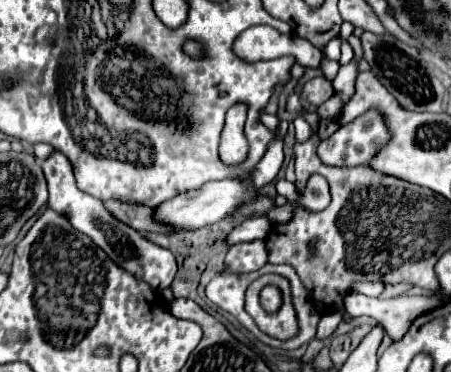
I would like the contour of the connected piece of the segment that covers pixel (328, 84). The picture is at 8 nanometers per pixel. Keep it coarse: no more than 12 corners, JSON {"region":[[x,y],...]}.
{"region":[[314,77],[304,85],[304,97],[320,107],[334,95],[332,81]]}

